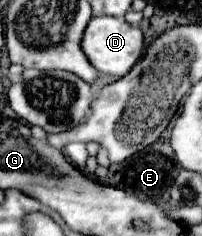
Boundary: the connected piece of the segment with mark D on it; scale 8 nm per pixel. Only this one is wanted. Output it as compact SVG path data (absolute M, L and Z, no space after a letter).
M100 16L100 18L90 20L88 30L84 32L82 44L84 44L84 54L88 54L88 60L92 62L92 66L96 66L98 72L122 78L142 58L144 34L142 34L140 28L128 24L126 20L112 18L112 16Z

